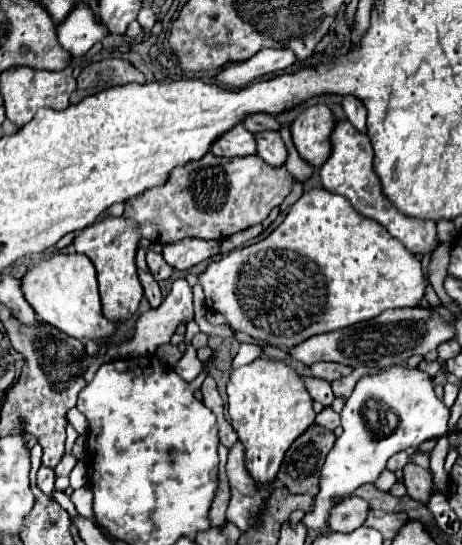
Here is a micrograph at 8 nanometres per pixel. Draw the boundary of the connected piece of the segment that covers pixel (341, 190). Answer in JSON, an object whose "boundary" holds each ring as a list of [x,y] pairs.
{"boundary":[[[336,120],[330,140],[332,140],[332,154],[328,156],[326,164],[320,166],[322,186],[326,190],[334,192],[334,194],[346,196],[360,214],[380,222],[412,254],[416,254],[416,256],[430,256],[432,258],[432,252],[438,246],[436,224],[434,222],[418,222],[414,218],[406,218],[404,214],[394,210],[394,206],[384,198],[382,188],[380,188],[380,180],[378,180],[378,176],[372,170],[374,152],[372,152],[372,146],[370,146],[370,138],[366,134],[354,130],[354,126],[350,126],[350,120]]]}

